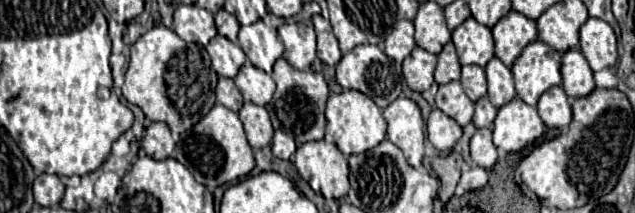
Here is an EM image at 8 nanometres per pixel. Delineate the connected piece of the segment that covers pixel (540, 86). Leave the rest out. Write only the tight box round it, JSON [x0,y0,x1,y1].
[512,41,562,107]

